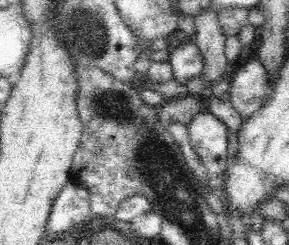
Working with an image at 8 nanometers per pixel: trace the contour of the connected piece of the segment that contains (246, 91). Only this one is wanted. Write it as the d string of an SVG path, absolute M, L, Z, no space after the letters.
M253 59L232 74L229 102L243 120L257 113L268 100L270 78L260 59Z

